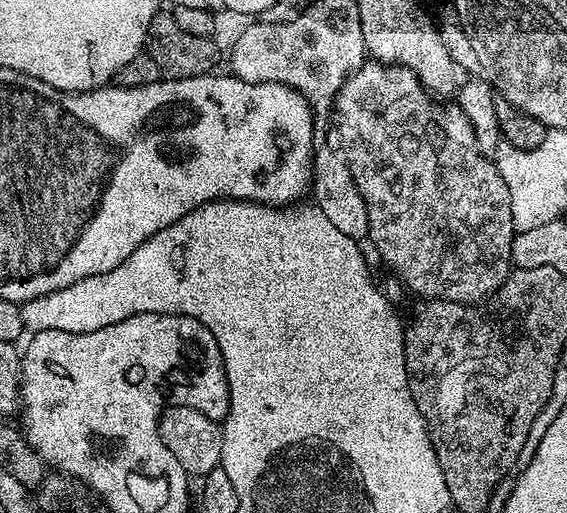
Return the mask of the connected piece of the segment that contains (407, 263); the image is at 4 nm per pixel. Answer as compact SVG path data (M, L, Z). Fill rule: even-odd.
M365 61L354 74L349 75L342 85L342 89L336 94L334 131L335 134L336 131L340 134L341 144L339 143L339 146L348 160L348 168L354 177L354 185L358 185L358 191L362 193L368 206L367 238L372 239L377 253L384 258L385 265L401 279L399 282L405 288L408 286L410 290L417 291L424 299L445 299L455 303L476 305L494 294L507 281L513 270L512 236L514 228L510 213L510 189L506 189L506 181L502 181L495 162L489 156L487 159L480 152L481 140L478 138L476 130L470 125L463 106L444 108L439 107L435 102L439 103L424 90L419 77L409 67Z

